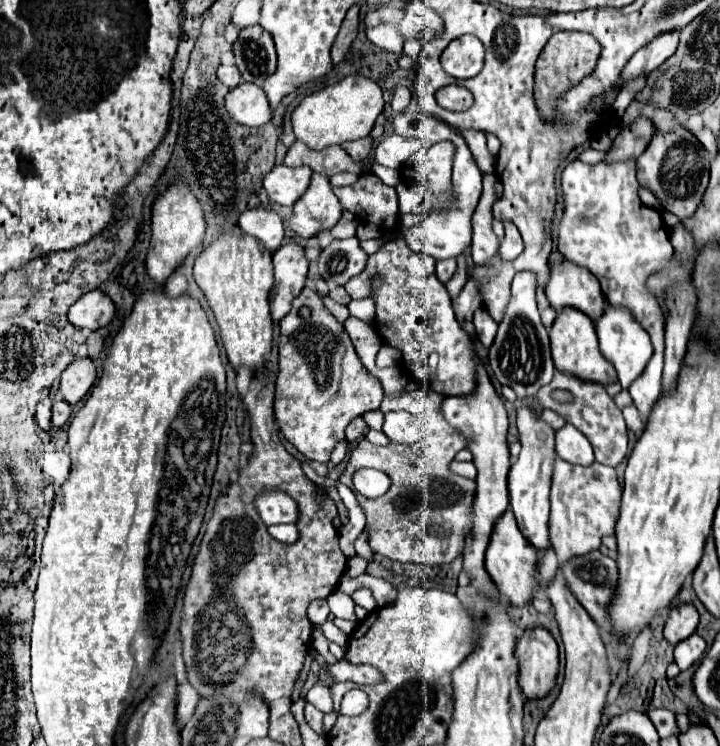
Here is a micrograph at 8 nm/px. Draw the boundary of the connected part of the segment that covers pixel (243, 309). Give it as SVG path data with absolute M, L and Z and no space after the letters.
M233 226L233 230L221 232L221 236L197 256L193 276L215 312L221 340L233 368L237 370L241 364L247 364L253 372L259 372L261 366L265 366L265 354L271 352L273 340L273 322L269 316L269 292L273 286L271 252L265 250L257 238L249 238L239 226Z

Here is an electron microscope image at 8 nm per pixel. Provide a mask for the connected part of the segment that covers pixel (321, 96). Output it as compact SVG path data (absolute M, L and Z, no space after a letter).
M347 76L341 82L327 86L307 96L291 116L295 138L313 150L343 144L345 140L359 140L369 136L377 116L383 110L381 88L363 76Z

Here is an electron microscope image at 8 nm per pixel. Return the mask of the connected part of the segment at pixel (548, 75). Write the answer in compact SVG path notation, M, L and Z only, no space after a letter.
M562 31L554 34L542 50L537 64L535 64L535 102L541 118L545 122L555 122L557 100L577 86L581 78L589 76L595 70L599 58L600 44L590 34L579 31Z

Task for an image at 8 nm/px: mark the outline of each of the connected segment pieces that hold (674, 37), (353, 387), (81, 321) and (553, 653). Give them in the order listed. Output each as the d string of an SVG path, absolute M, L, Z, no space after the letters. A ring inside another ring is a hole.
M679 30L657 34L657 38L653 38L653 42L649 42L641 50L637 50L637 54L633 54L633 58L627 62L627 66L623 70L621 84L625 84L625 80L629 80L629 78L635 78L641 74L651 74L667 58L671 58L677 50L679 34L681 34Z
M303 288L301 294L293 300L291 312L279 324L279 376L277 376L277 392L275 392L275 420L285 438L309 460L329 462L331 452L339 442L345 442L345 426L369 412L377 410L383 400L383 388L377 378L373 378L367 368L361 364L349 334L345 328L329 314L323 306L319 294L311 288ZM307 306L311 310L311 318L303 320L299 310Z
M99 290L87 292L83 294L71 308L67 314L67 320L75 326L75 328L87 328L87 330L99 330L103 326L107 326L111 322L115 314L115 306L113 300L109 296L105 296Z
M543 628L525 630L517 644L519 684L529 700L545 698L559 672L559 650L553 636Z

